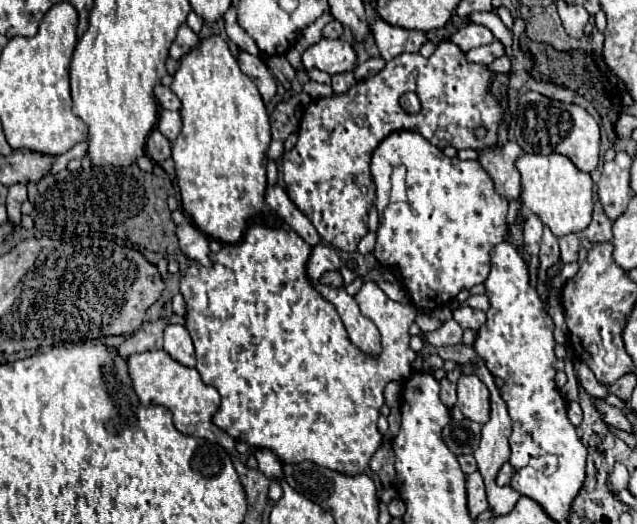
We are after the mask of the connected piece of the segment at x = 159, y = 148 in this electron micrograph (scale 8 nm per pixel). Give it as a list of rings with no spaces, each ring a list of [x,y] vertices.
[[[157,128],[147,138],[147,156],[155,162],[163,162],[171,158],[171,142],[165,140],[165,136],[161,136]]]

